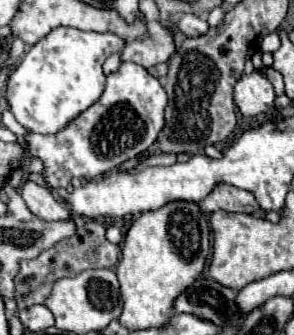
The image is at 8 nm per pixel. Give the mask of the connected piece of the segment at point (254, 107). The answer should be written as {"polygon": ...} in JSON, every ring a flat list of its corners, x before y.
{"polygon":[[253,71,251,75,241,75,241,79,235,85,233,91,235,105,245,117,267,113,271,121,277,119,277,107,275,107,275,91,271,81,259,73]]}

